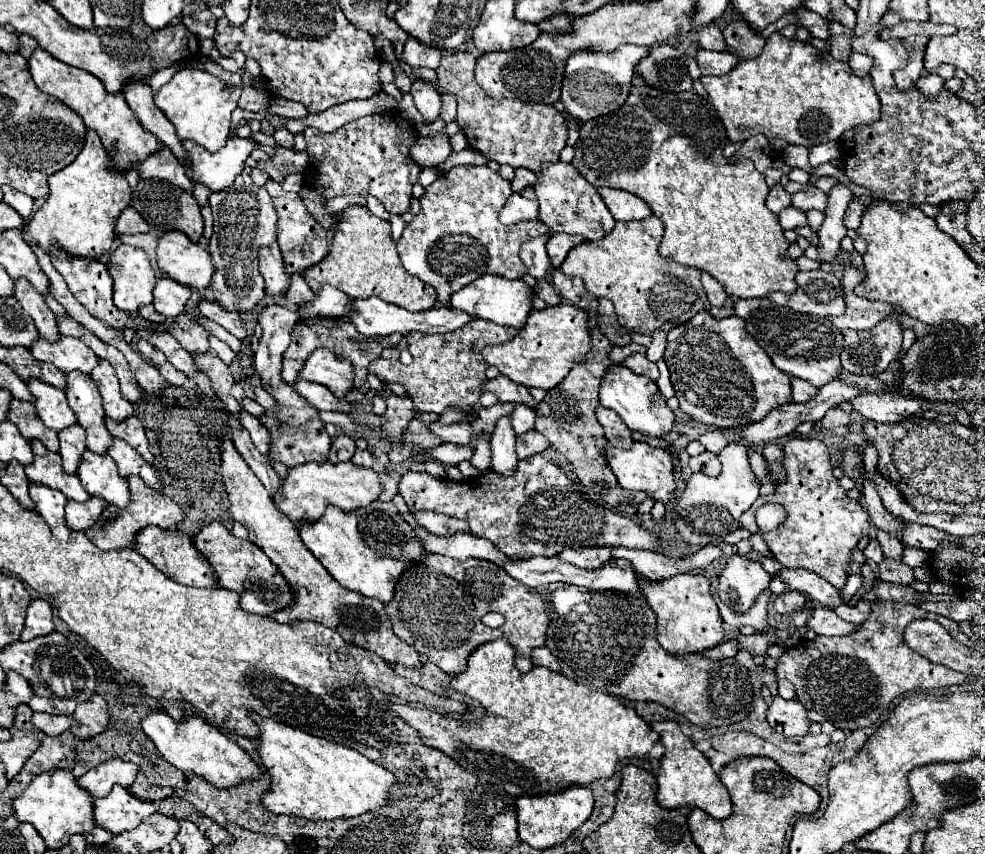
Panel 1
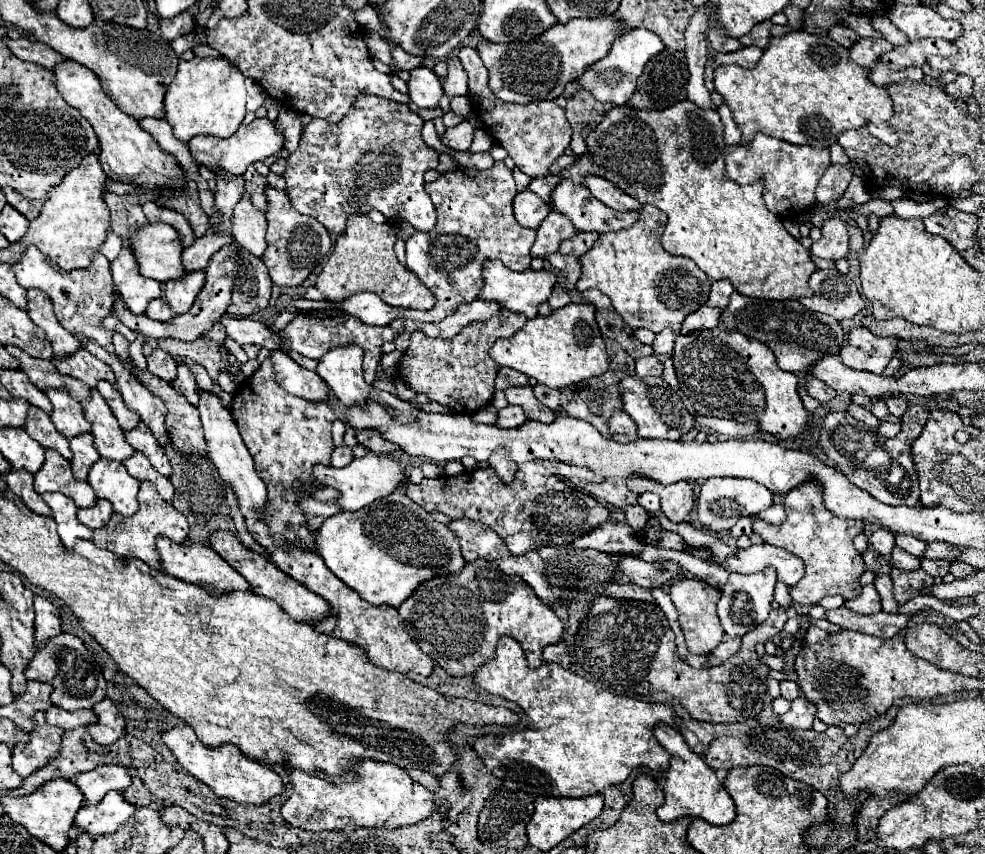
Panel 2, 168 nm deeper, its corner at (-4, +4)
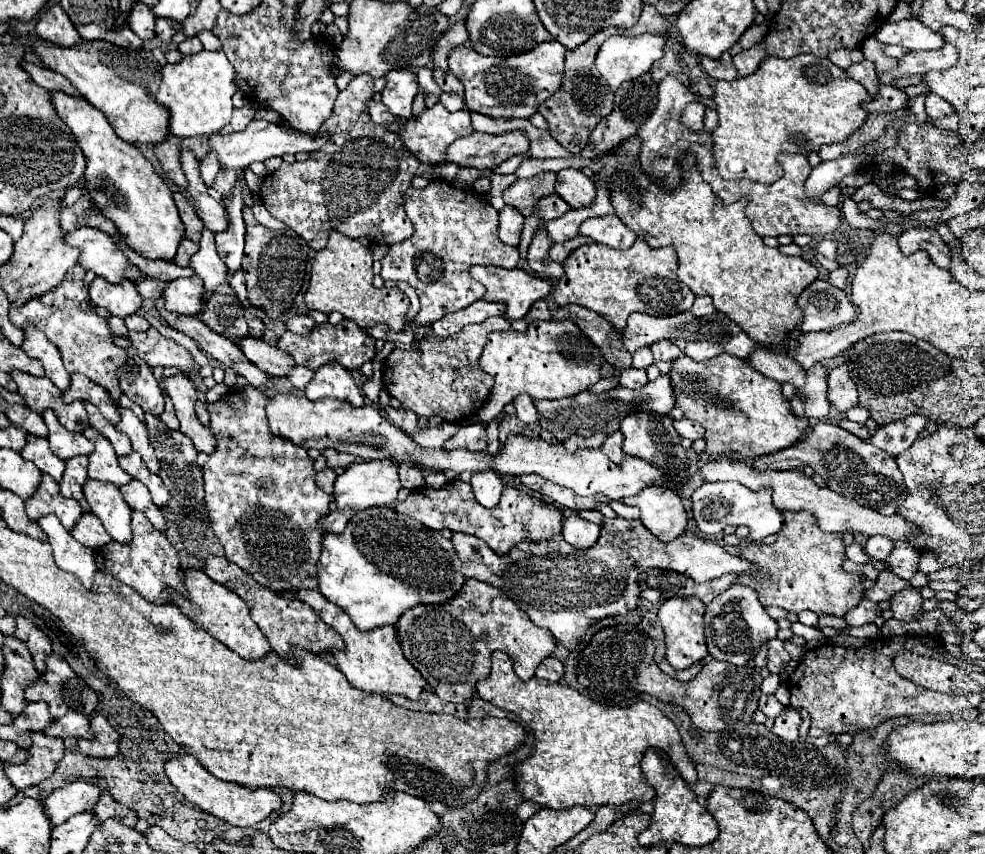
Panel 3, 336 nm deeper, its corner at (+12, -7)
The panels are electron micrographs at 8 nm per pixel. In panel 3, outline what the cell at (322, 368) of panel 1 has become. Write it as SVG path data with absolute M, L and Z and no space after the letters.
M340 363L322 365L314 373L312 381L306 385L304 393L310 401L332 397L332 399L338 399L338 401L348 401L352 407L364 405L361 389L358 389L352 375Z

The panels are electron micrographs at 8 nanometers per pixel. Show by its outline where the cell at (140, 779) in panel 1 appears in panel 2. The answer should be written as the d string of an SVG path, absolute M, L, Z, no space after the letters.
M130 768L130 776L132 776L132 784L122 792L128 802L138 804L138 806L150 806L150 808L154 808L154 810L164 808L164 800L160 800L160 798L152 796L150 792L146 792L144 782L140 780L136 768Z

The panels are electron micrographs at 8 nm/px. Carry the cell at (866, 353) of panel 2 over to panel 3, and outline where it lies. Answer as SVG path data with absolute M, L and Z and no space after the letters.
M838 365L830 371L828 377L828 399L838 413L846 413L852 407L858 407L858 389L848 375L848 365Z

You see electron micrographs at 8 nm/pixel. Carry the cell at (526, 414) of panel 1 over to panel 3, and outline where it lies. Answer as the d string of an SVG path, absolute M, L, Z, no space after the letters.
M466 425L460 427L456 435L452 435L442 449L468 449L468 451L484 451L486 449L486 427L484 425Z

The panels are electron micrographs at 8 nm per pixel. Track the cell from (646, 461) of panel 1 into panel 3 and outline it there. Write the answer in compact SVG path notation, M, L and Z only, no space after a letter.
M650 486L635 496L622 499L622 503L638 507L644 527L664 543L670 543L686 531L688 517L676 491Z

